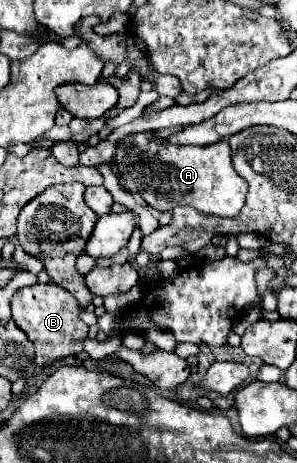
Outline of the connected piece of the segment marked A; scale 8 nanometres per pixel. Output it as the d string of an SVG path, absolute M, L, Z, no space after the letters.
M137 133L119 143L113 163L121 173L121 185L131 193L139 193L145 205L157 211L189 205L203 215L233 219L245 205L247 181L237 175L225 139L205 147L181 147L165 139L153 139L147 133Z

